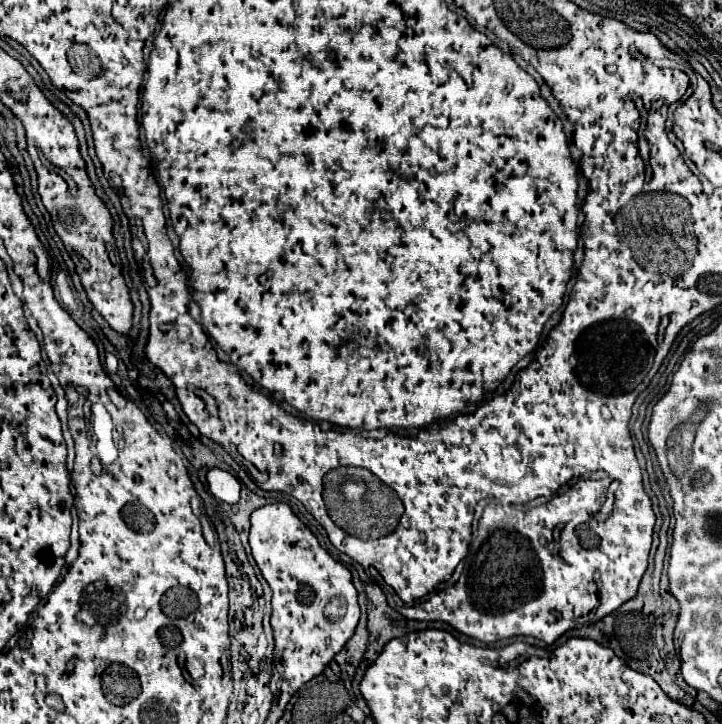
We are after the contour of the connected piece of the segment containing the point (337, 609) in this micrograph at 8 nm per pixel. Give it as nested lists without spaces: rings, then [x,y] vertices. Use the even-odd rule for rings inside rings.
[[[276,502],[252,512],[250,518],[250,548],[252,556],[272,588],[272,630],[276,638],[276,652],[270,692],[274,702],[284,708],[292,694],[318,676],[324,666],[344,648],[356,630],[360,608],[358,594],[352,584],[348,568],[330,558],[318,544],[316,536],[294,516],[288,504]],[[308,586],[312,600],[304,602],[300,590]],[[332,600],[332,620],[324,614],[326,604]]]

